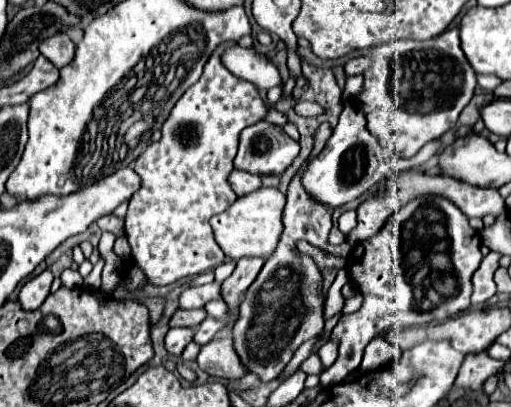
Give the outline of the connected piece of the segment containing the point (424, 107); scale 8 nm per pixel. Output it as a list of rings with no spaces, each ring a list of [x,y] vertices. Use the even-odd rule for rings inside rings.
[[[459,27],[447,29],[443,35],[429,41],[391,41],[379,47],[373,47],[371,67],[363,73],[363,93],[357,95],[357,109],[367,119],[367,129],[371,135],[383,137],[393,153],[399,157],[413,157],[425,143],[441,137],[445,131],[455,127],[455,121],[463,107],[471,101],[477,79],[473,67],[467,63],[467,57],[461,51]]]

